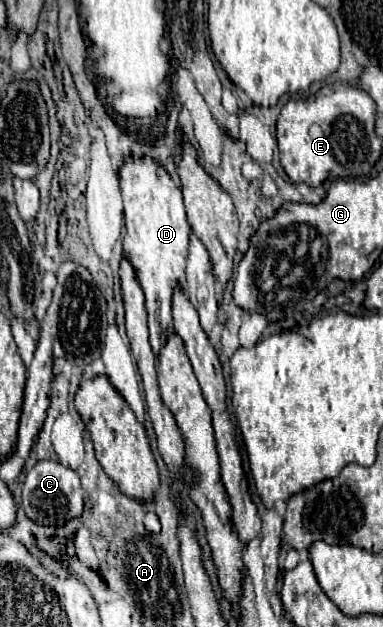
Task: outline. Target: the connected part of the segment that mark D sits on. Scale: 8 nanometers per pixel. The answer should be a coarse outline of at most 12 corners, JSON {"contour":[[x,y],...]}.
{"contour":[[151,158],[119,172],[123,254],[159,356],[185,288],[183,196]]}

